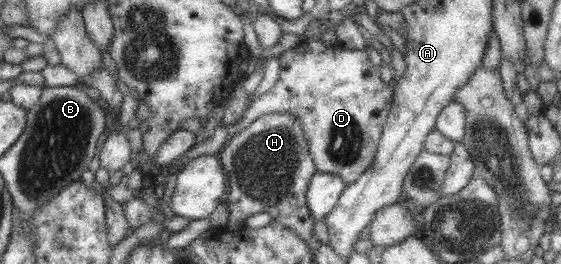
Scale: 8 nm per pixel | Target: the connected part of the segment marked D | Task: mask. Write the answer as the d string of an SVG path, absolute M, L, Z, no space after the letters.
M319 37L317 39L305 39L299 47L287 50L280 56L280 58L281 75L277 85L275 85L269 93L255 98L248 103L249 107L246 109L244 116L237 123L233 124L233 135L247 129L247 127L249 127L258 117L261 117L262 115L273 112L292 113L294 116L297 116L304 125L306 134L308 135L310 150L319 171L339 174L348 183L356 182L361 176L364 175L365 172L368 171L369 168L372 167L373 162L376 160L376 155L380 148L380 141L384 135L384 127L385 124L388 123L389 116L392 113L394 106L395 91L393 91L393 86L384 80L380 69L375 67L375 63L371 61L370 53L367 49L347 49L342 47L339 43L333 44L332 46L323 45Z

